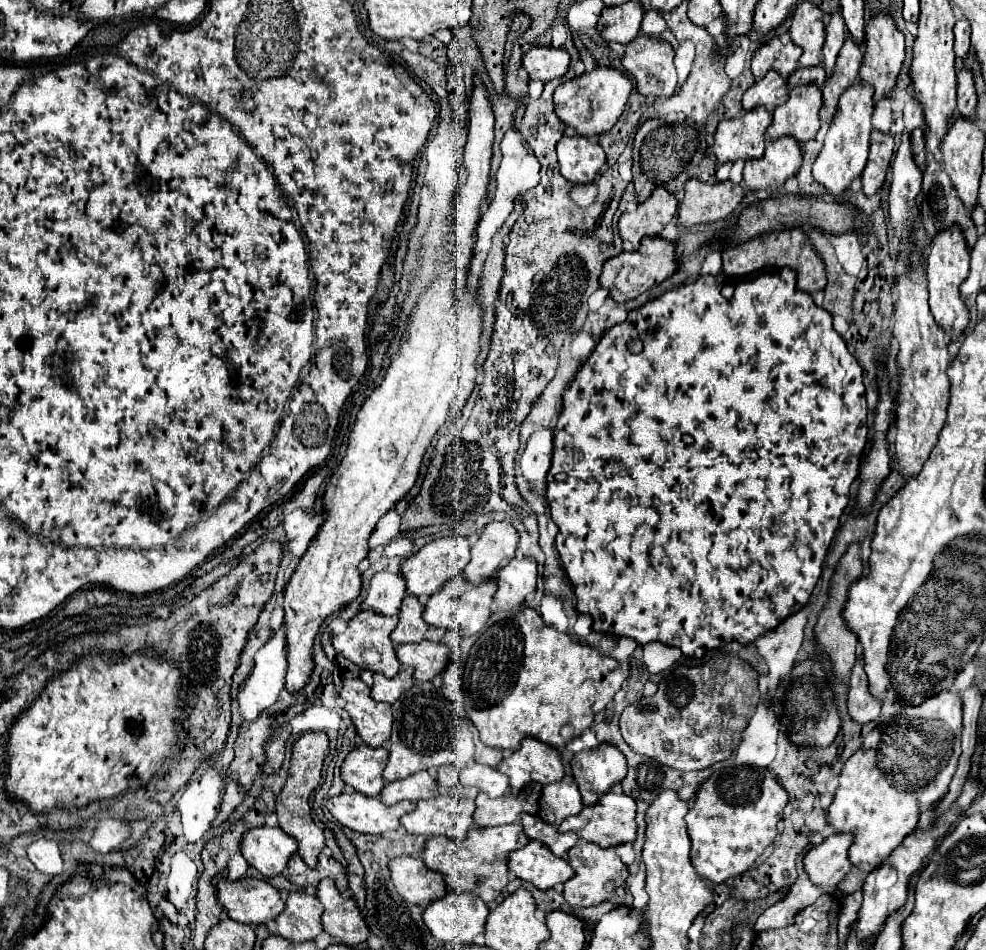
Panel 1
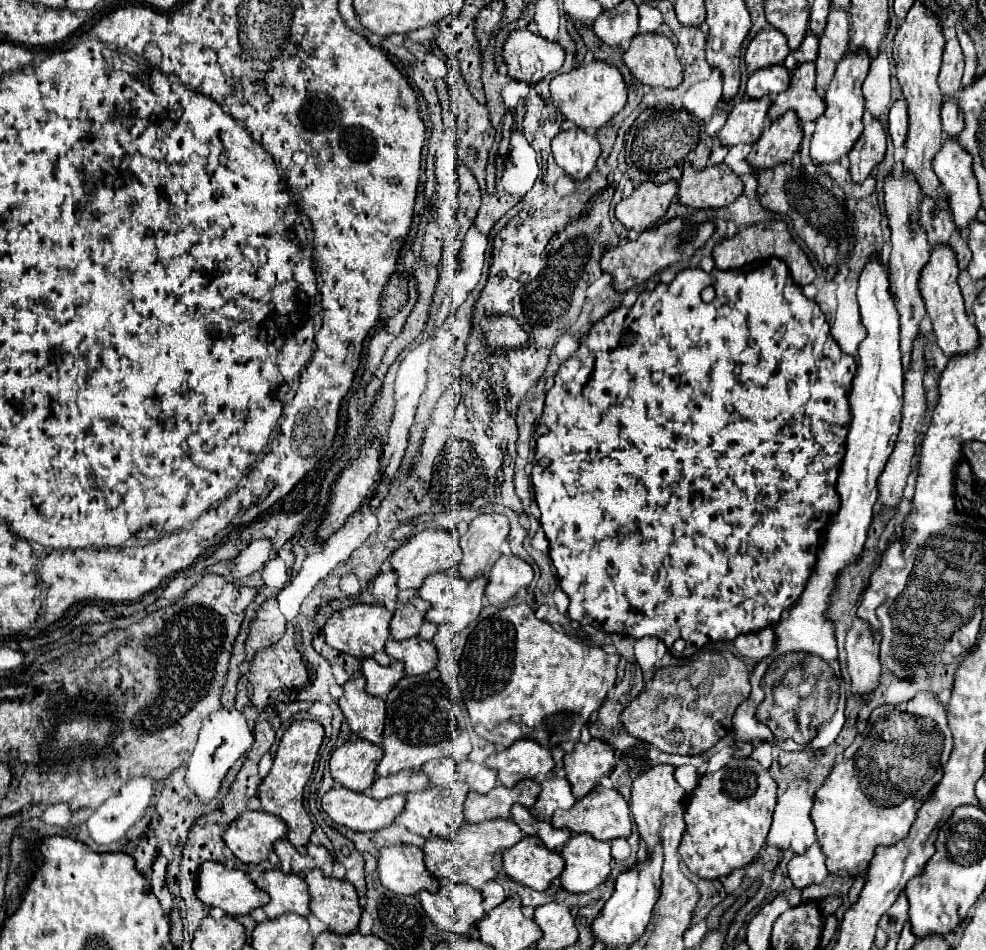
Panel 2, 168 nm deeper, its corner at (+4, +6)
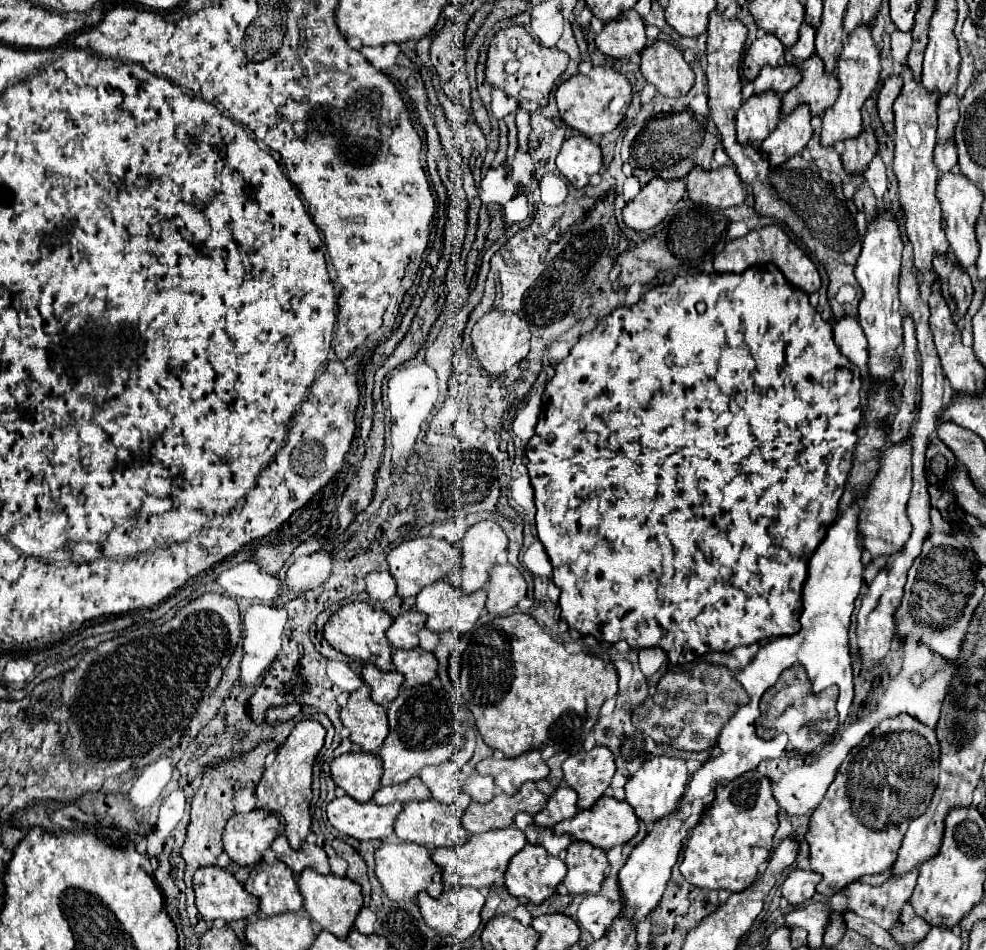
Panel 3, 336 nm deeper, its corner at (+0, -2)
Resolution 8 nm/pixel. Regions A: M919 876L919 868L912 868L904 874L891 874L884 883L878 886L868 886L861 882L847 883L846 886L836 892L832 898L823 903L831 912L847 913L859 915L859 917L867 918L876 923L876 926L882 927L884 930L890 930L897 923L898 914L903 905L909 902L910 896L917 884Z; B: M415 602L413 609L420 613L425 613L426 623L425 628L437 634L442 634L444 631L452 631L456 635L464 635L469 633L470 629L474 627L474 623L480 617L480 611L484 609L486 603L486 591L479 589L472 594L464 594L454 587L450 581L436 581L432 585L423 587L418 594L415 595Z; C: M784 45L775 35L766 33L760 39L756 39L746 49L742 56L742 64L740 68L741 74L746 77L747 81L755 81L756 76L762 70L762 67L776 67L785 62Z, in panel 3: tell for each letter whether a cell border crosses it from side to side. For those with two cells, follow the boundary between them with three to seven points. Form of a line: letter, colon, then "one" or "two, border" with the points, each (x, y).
A: one
B: one
C: one

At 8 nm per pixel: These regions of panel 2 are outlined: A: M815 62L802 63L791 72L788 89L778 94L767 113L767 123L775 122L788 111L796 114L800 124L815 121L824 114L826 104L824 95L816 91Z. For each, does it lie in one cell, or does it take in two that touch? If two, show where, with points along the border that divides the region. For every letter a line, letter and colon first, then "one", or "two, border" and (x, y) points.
A: one

